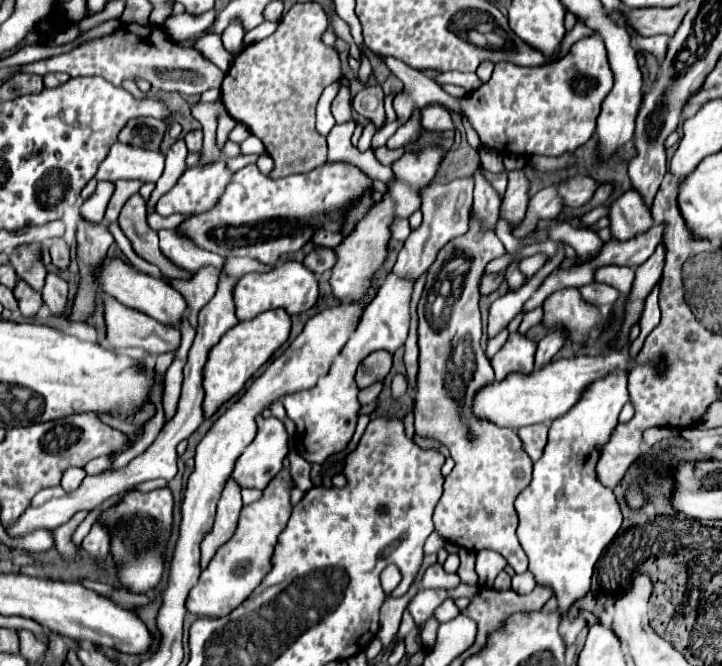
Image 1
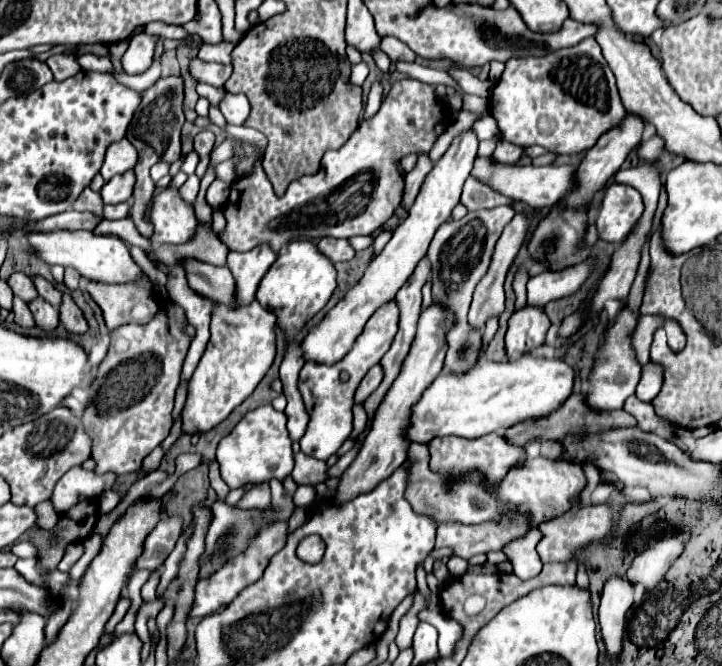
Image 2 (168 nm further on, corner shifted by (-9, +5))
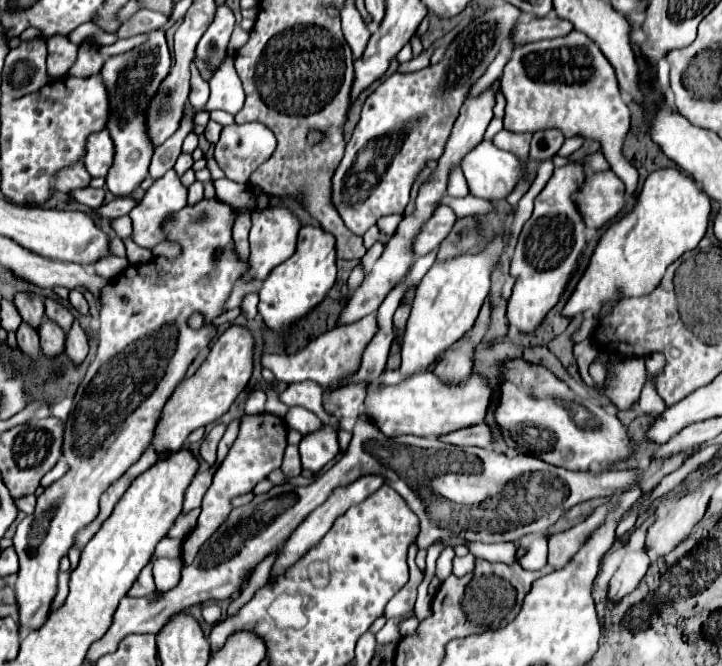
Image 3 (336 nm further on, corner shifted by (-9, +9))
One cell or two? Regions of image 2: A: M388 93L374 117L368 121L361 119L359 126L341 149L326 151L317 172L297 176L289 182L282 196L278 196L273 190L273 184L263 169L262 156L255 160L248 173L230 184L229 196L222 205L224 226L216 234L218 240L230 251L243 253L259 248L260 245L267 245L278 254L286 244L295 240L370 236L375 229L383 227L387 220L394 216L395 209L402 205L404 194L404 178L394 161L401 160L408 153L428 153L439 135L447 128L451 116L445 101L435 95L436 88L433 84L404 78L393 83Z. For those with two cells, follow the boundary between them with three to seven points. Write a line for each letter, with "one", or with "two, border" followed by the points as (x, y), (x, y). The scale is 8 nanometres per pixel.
A: one

